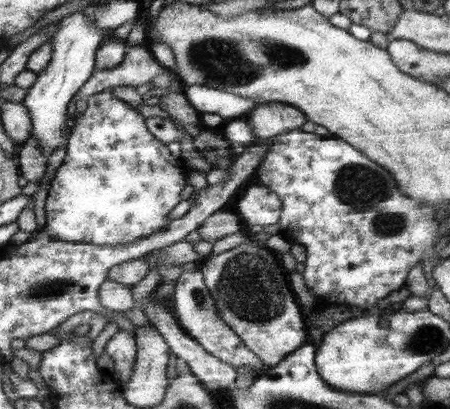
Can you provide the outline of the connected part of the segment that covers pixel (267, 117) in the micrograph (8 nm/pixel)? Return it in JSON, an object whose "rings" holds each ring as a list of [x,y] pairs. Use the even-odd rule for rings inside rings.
{"rings":[[[280,102],[259,103],[251,110],[249,120],[252,131],[259,139],[269,139],[300,129],[307,122],[301,109]]]}

